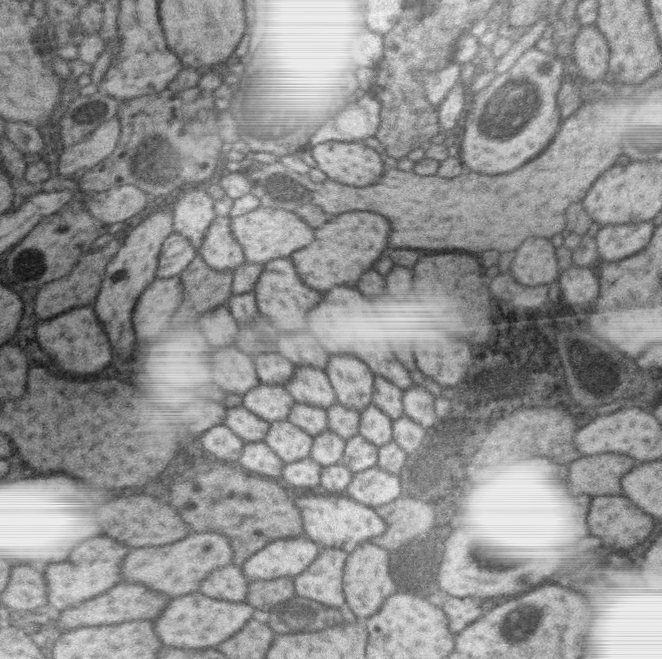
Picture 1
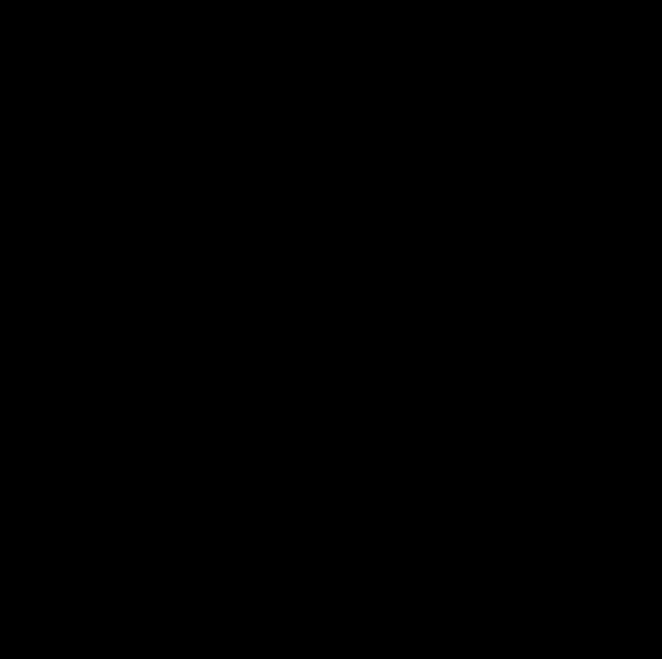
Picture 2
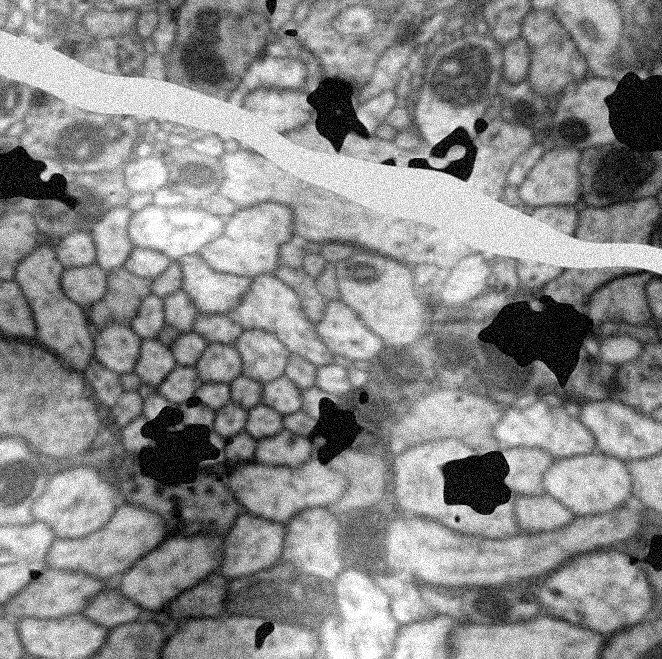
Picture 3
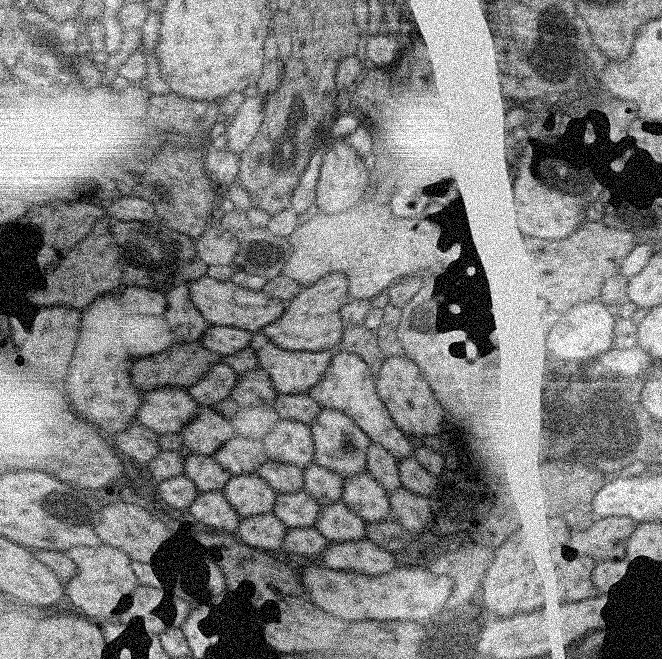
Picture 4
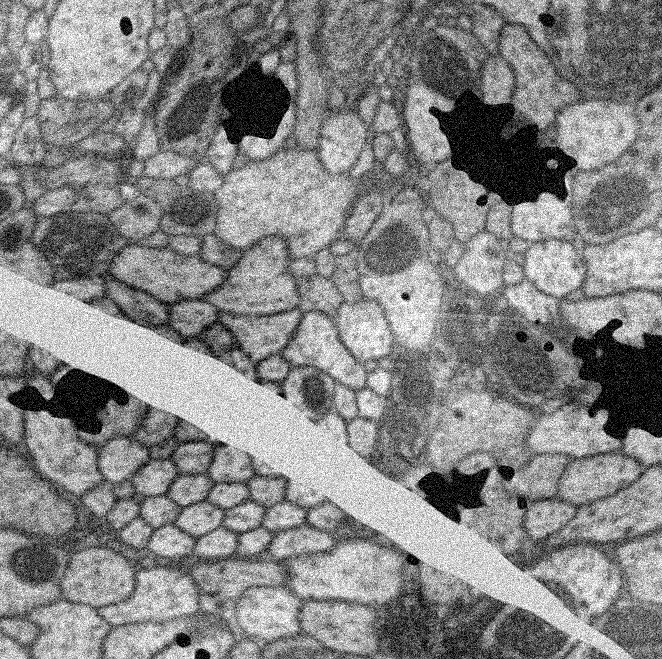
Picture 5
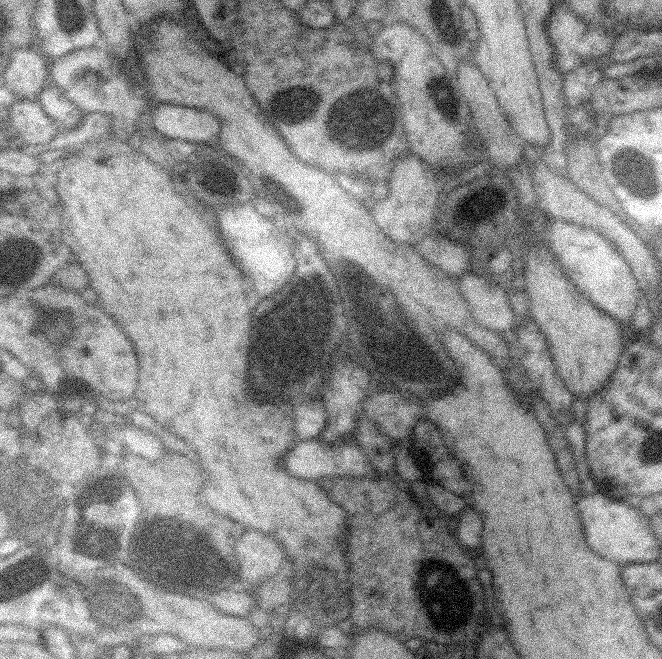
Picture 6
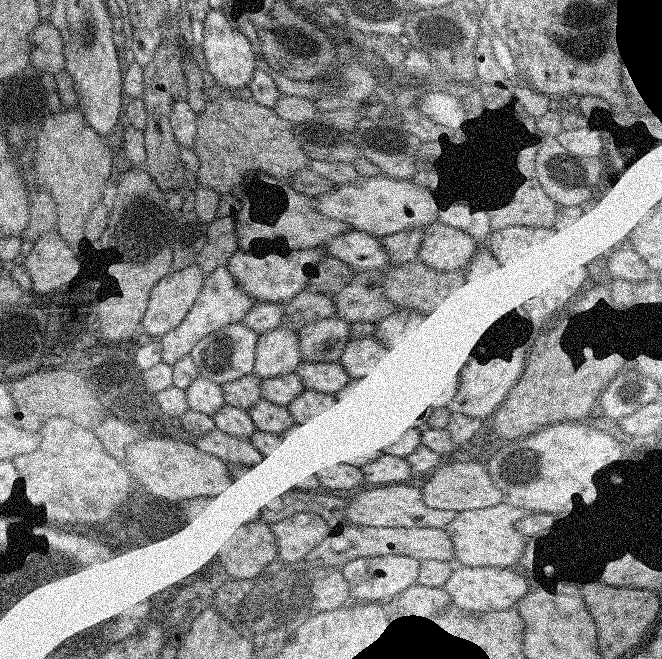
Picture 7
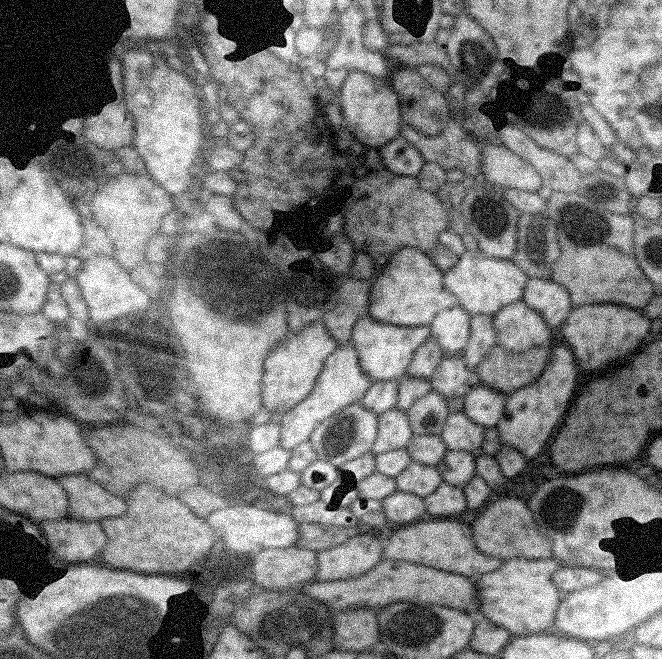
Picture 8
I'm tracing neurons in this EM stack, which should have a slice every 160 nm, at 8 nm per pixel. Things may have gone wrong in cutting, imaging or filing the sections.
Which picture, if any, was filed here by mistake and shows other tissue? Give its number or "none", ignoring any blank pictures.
6

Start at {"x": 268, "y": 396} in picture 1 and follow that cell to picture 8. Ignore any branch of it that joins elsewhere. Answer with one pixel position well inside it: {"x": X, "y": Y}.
{"x": 429, "y": 450}

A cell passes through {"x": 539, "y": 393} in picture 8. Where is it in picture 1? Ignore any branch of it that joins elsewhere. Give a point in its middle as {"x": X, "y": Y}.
{"x": 134, "y": 270}

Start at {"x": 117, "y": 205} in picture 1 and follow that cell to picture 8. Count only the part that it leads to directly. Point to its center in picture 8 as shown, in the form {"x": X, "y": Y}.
{"x": 502, "y": 167}

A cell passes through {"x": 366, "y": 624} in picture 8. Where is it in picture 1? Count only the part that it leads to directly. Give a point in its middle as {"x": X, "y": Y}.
{"x": 267, "y": 595}

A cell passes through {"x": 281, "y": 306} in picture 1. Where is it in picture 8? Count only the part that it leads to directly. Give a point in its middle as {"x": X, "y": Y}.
{"x": 384, "y": 354}

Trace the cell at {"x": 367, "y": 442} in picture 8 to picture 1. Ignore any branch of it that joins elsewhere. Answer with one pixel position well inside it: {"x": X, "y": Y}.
{"x": 353, "y": 383}

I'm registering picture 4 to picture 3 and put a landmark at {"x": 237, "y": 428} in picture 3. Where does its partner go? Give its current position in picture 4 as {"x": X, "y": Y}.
{"x": 303, "y": 518}

